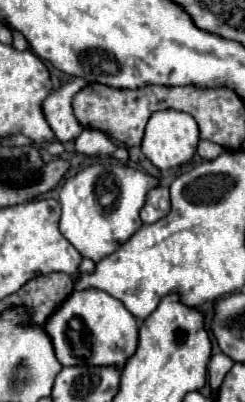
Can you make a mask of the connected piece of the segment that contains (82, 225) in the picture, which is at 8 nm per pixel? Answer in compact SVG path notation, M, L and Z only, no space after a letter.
M122 163L86 167L74 177L66 179L60 191L60 233L76 247L82 257L100 261L104 255L116 251L116 247L128 241L130 235L142 227L138 213L144 205L146 193L156 185L156 177Z

